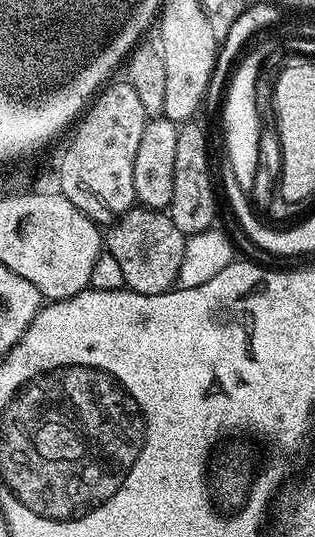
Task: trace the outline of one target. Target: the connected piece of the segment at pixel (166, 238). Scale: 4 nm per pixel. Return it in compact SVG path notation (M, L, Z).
M135 206L105 229L104 248L120 265L125 287L147 296L169 292L177 285L186 237L165 211Z

